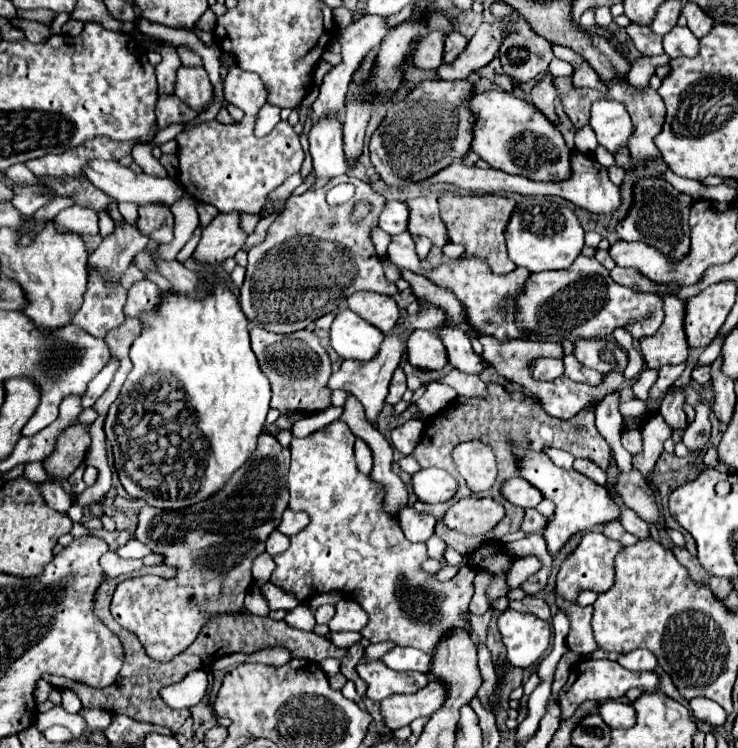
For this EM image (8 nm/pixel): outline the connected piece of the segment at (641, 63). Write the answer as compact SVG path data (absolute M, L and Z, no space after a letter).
M666 54L662 56L640 56L632 62L632 68L628 72L628 80L636 90L644 90L648 86L648 80L654 76L656 68L662 64L668 64L670 58Z

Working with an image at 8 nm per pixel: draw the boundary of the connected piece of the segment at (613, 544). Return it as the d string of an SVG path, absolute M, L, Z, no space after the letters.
M602 532L584 534L580 544L576 546L576 550L560 566L558 580L556 580L556 588L558 588L560 596L564 596L566 600L576 600L578 592L584 588L594 590L598 594L608 592L614 584L614 558L622 548L624 546L620 542L606 538Z

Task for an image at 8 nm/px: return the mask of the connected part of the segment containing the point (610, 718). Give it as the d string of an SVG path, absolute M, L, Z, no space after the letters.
M606 700L598 708L602 720L612 728L632 728L636 724L636 710L630 704L624 704L620 700Z

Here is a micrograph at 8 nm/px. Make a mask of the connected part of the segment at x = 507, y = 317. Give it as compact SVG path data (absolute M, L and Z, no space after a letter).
M460 258L456 262L440 264L428 272L422 272L430 282L434 282L440 288L450 290L466 310L466 322L468 326L478 334L494 336L496 340L512 340L512 338L526 338L524 332L514 322L514 310L516 310L516 298L524 292L524 282L528 280L530 272L526 268L516 268L514 272L500 276L490 270L490 266L480 258Z

